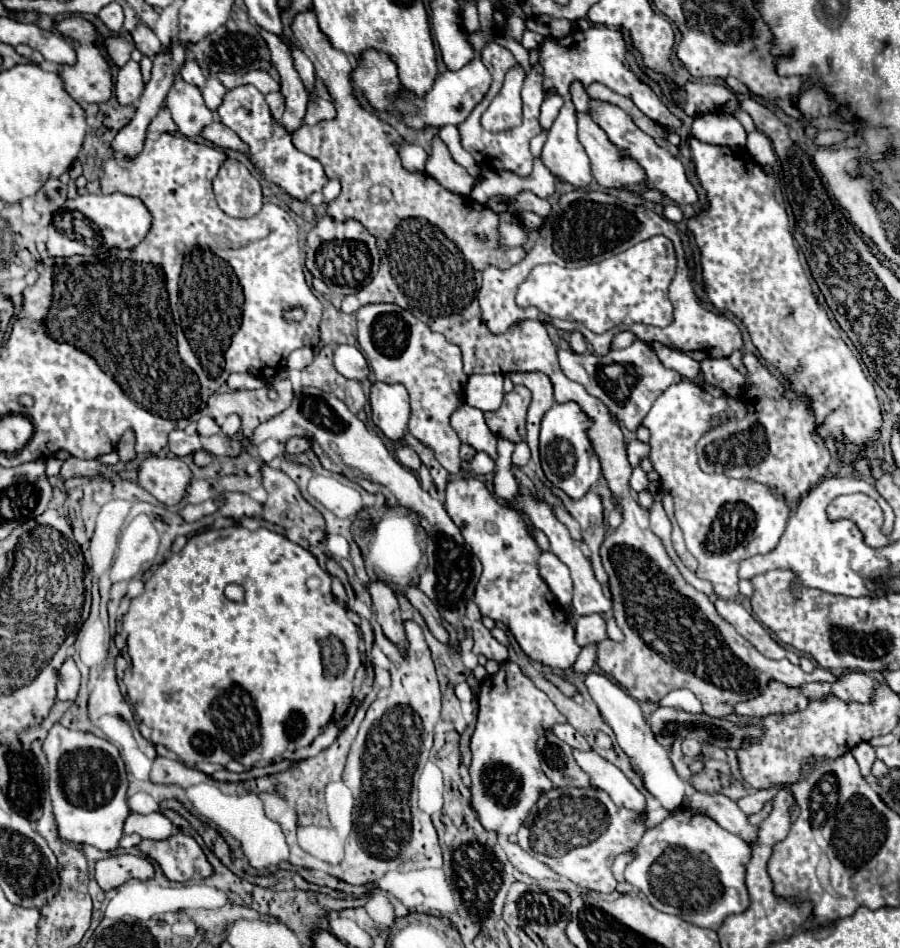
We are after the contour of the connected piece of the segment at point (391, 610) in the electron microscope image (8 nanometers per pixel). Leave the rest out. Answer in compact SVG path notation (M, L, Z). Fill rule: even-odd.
M371 582L369 594L373 598L373 606L377 610L377 622L383 628L383 634L389 642L397 646L397 650L405 656L407 654L407 636L401 620L401 610L393 590L383 582Z

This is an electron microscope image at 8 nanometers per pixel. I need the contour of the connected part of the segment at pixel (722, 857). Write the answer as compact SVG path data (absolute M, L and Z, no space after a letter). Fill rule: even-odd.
M677 808L659 826L643 834L635 852L637 858L627 866L625 880L639 888L651 906L665 914L681 916L685 922L701 928L719 930L727 916L741 914L749 908L745 866L751 858L751 846L705 814ZM701 854L709 856L715 874L705 870Z

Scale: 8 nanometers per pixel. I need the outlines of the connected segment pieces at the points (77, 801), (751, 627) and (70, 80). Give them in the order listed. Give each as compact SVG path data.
M59 722L49 730L43 750L49 760L49 792L59 836L73 844L95 846L103 852L117 850L123 838L123 822L129 816L125 802L127 772L119 750L103 738L67 730Z
M717 598L715 608L719 612L721 618L725 618L745 640L749 640L763 656L767 658L775 658L775 660L783 660L787 658L789 662L793 662L795 666L799 666L799 656L795 652L787 652L783 646L779 646L769 632L753 620L753 616L735 600L721 600Z
M65 18L63 22L57 24L59 32L77 44L77 64L75 66L63 66L63 70L59 72L59 76L63 78L63 84L65 84L65 90L79 102L79 104L85 104L85 102L95 102L95 104L101 104L105 100L111 98L111 88L113 88L113 82L111 82L111 66L107 62L107 58L103 56L99 44L97 44L97 34L95 34L95 28L83 20L83 18Z

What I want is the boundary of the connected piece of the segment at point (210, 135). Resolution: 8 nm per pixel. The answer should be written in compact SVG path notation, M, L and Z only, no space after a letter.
M213 122L211 126L207 126L201 132L201 136L207 138L207 140L211 140L219 148L233 150L233 152L239 152L239 154L249 156L249 146L245 146L245 142L241 142L241 138L233 130L229 130L227 126L223 126L221 122Z

